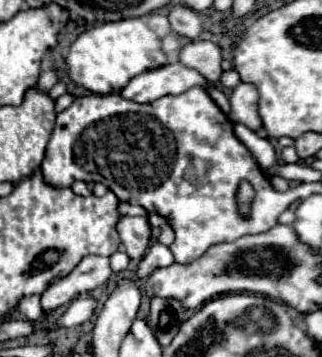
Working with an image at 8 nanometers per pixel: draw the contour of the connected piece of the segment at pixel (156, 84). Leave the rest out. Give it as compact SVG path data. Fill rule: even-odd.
M181 63L165 65L161 69L151 69L151 71L145 71L145 73L133 77L129 81L129 85L119 91L119 95L123 99L135 101L135 103L151 103L163 95L183 93L183 91L191 89L193 85L203 87L213 97L213 101L221 107L221 111L229 113L229 99L217 87L209 87L205 77L201 77L193 69L187 69Z

